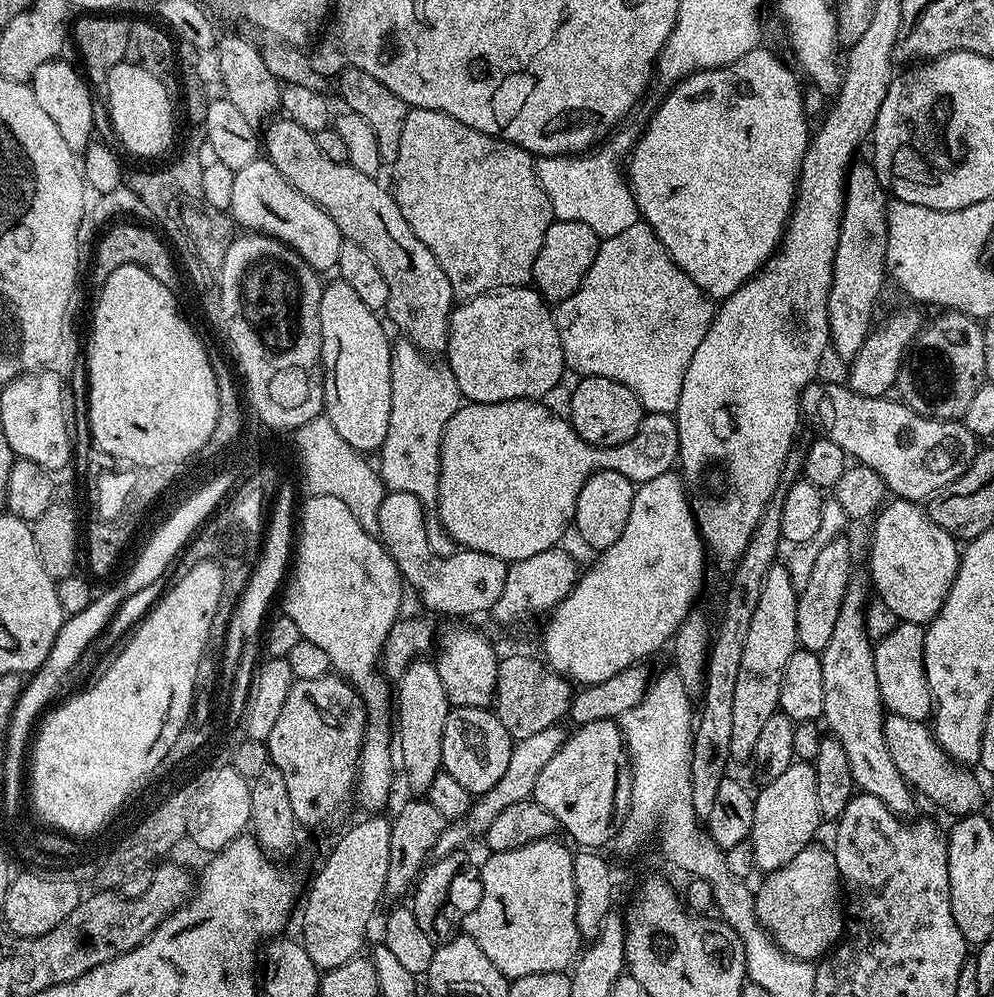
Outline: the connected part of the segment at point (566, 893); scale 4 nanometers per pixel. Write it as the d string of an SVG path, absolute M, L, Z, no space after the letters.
M549 838L518 846L518 850L493 852L481 866L480 901L465 914L462 932L478 942L486 958L490 958L509 981L526 974L550 974L571 969L579 957L582 937L576 921L573 855L573 849L568 849L560 838Z

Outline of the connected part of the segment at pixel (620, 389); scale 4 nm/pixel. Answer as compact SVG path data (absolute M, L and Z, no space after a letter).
M586 376L575 382L576 389L572 392L567 415L570 417L572 429L593 448L609 448L622 442L630 442L630 438L640 432L640 424L646 413L634 390L622 386L622 382L597 376Z

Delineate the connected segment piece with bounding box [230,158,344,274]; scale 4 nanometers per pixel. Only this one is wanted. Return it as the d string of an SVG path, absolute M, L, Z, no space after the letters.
M258 158L250 162L250 166L242 166L234 178L234 190L230 197L230 215L241 229L248 232L259 232L261 236L272 236L282 241L287 248L293 248L315 272L330 273L338 262L338 250L342 250L344 237L338 226L334 226L334 218L326 214L306 194L294 190L282 174L267 158Z

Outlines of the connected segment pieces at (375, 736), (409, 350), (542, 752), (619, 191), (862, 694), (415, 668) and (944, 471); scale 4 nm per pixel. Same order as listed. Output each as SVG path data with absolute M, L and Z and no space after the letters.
M308 496L305 501L298 516L294 563L291 565L290 575L282 592L282 600L284 596L282 612L290 618L290 622L298 625L303 639L314 642L314 646L324 651L329 665L356 689L356 693L364 701L371 723L364 729L364 745L360 751L358 800L360 796L361 806L368 808L364 810L380 810L392 792L394 736L393 733L392 736L388 733L390 684L378 671L378 665L380 651L384 649L386 638L401 615L400 599L403 598L404 592L406 593L406 585L391 554L373 533L367 532L358 524L357 518L350 514L349 507L341 499Z
M400 338L392 345L392 369L390 370L390 422L386 438L378 453L378 471L381 482L388 492L405 491L414 494L424 504L425 509L432 510L439 505L440 495L440 443L444 437L450 418L462 406L462 397L454 374L447 367L440 368L425 353L417 350L410 341Z
M553 726L546 730L538 730L538 734L530 734L530 738L515 741L510 754L510 762L506 765L502 778L498 778L498 782L494 786L490 786L490 790L475 797L469 804L468 811L460 819L451 821L442 830L442 838L438 838L438 842L432 847L432 856L439 858L448 856L451 852L461 851L465 847L463 844L471 836L483 837L490 822L494 822L494 818L498 818L498 814L502 814L502 810L514 806L514 802L529 799L534 790L534 782L538 782L538 774L542 774L546 762L550 762L550 758L554 758L554 754L558 754L558 750L564 744L566 732L563 732L562 729L563 727Z
M632 114L607 139L583 154L541 156L535 161L536 177L542 190L546 190L546 198L550 198L552 215L556 220L582 222L601 238L622 234L622 230L641 223L636 199L622 171L626 157L640 141L641 131L642 120Z
M856 578L848 585L846 598L842 598L842 610L838 610L834 635L830 638L830 642L826 642L823 652L820 653L822 690L826 690L822 720L826 728L828 723L827 731L836 738L846 752L846 761L852 771L855 787L860 792L881 800L895 816L912 818L917 815L917 797L902 778L902 774L898 774L898 766L894 766L894 761L890 759L890 749L886 747L884 737L886 709L880 701L878 674L874 674L872 653L874 642L866 634L864 621L864 610L870 599L870 588L865 581L864 584L860 578Z
M428 658L412 661L394 688L394 720L396 716L400 723L398 760L404 763L408 784L416 791L413 793L427 793L430 782L442 770L442 730L449 711L446 690L442 690L442 678L438 678L435 663Z
M820 383L806 385L800 396L803 419L820 424L823 439L838 442L855 463L865 464L878 473L893 497L927 501L947 489L972 465L978 437L963 422L931 420L899 399L857 396L843 383Z

